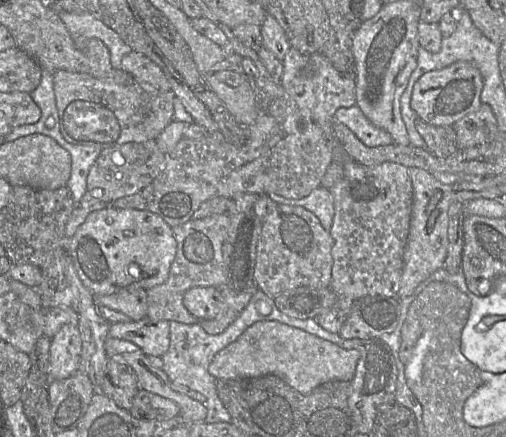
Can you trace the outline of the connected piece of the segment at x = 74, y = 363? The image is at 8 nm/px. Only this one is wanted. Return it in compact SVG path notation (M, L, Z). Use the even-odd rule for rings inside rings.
M78 323L65 324L51 338L49 350L49 377L51 380L66 379L79 369L82 338Z

